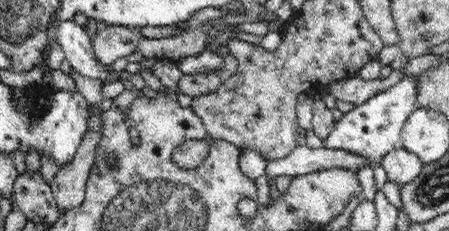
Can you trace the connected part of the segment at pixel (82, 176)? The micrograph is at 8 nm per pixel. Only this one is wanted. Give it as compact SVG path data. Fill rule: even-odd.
M94 111L92 113L88 135L84 137L84 141L78 147L72 161L60 167L60 171L56 173L56 177L50 185L52 193L54 193L54 199L58 201L60 209L70 211L74 207L80 207L80 203L86 197L88 173L94 165L96 147L98 147L100 135L102 135L102 113L104 111Z

